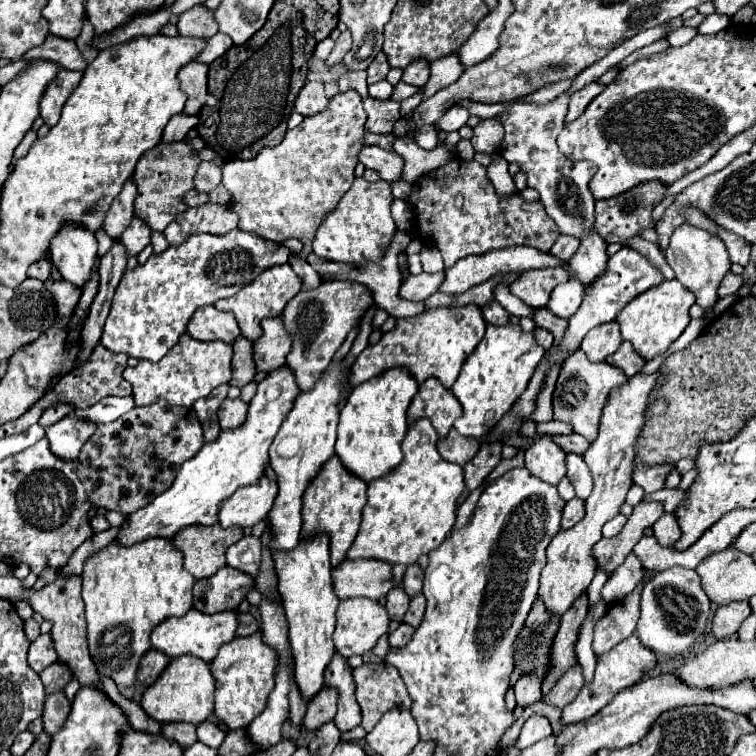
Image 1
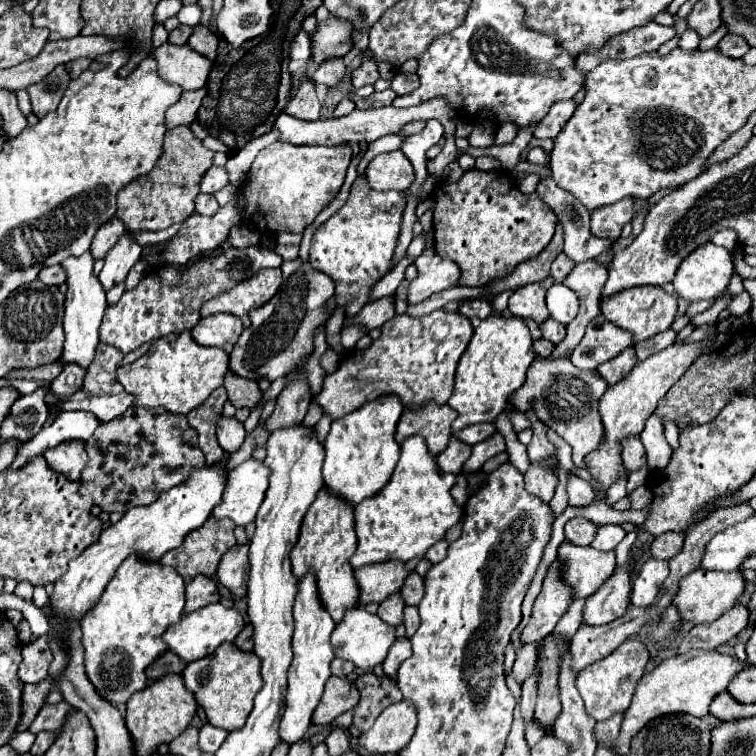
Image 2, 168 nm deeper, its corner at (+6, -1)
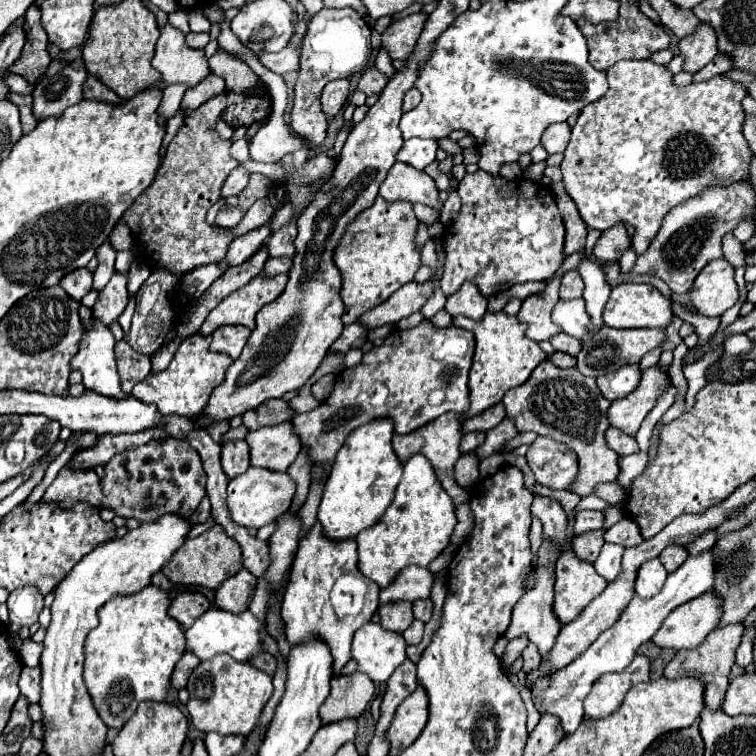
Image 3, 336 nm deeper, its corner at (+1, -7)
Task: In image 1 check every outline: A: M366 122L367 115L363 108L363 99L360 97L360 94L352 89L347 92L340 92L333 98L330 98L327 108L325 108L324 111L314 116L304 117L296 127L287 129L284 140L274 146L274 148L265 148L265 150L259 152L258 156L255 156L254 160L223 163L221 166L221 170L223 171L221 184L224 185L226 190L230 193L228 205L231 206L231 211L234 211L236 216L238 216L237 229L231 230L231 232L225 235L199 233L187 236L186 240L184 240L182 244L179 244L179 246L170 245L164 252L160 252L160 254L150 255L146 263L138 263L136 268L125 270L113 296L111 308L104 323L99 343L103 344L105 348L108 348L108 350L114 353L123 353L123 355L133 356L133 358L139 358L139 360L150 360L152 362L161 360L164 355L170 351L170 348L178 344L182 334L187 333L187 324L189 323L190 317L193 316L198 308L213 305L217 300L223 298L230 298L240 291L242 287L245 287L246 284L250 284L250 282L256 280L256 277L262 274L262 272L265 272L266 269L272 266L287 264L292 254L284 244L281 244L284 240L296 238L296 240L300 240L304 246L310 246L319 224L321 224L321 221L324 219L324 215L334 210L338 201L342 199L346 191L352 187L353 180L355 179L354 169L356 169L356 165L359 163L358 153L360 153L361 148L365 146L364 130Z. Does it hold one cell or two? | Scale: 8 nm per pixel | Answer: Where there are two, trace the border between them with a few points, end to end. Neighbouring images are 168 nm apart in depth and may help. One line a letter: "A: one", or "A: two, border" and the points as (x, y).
A: two, border (237, 229), (251, 231), (264, 239), (280, 243)

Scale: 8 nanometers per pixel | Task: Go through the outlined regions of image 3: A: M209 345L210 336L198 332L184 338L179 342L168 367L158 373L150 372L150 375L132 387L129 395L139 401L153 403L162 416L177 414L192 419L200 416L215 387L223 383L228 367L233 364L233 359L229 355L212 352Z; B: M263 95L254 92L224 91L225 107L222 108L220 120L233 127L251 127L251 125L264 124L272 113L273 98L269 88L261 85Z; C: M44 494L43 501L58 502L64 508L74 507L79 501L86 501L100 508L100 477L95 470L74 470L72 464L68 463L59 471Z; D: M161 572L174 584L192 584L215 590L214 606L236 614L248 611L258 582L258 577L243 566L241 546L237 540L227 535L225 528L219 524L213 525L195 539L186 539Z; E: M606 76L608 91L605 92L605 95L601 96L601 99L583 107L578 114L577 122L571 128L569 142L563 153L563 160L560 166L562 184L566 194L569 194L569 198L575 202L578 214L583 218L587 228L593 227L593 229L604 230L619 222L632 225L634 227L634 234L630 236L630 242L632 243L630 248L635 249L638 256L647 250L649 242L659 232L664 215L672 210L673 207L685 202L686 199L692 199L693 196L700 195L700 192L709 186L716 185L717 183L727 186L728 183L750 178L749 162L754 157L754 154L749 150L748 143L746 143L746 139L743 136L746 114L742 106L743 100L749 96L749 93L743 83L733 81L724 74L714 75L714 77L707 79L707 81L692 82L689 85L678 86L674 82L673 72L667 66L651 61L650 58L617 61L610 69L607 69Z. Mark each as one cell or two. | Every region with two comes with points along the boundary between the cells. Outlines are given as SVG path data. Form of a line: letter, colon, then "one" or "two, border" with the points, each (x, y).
A: one
B: one
C: one
D: two, border (244, 566), (229, 576), (215, 590)
E: one

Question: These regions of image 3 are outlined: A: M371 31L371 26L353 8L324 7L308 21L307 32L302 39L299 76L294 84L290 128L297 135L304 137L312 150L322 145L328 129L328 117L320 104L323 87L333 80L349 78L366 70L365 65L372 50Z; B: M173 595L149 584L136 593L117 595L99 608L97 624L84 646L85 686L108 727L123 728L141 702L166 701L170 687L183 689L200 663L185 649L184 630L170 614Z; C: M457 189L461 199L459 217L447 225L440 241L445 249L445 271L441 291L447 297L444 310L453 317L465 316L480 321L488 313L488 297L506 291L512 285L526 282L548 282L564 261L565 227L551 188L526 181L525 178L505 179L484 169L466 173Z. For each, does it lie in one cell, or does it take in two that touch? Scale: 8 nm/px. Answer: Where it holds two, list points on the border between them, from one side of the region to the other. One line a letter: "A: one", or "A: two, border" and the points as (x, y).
A: one
B: two, border (185, 649), (171, 671), (170, 686)
C: two, border (447, 297), (466, 281), (471, 282), (487, 297)

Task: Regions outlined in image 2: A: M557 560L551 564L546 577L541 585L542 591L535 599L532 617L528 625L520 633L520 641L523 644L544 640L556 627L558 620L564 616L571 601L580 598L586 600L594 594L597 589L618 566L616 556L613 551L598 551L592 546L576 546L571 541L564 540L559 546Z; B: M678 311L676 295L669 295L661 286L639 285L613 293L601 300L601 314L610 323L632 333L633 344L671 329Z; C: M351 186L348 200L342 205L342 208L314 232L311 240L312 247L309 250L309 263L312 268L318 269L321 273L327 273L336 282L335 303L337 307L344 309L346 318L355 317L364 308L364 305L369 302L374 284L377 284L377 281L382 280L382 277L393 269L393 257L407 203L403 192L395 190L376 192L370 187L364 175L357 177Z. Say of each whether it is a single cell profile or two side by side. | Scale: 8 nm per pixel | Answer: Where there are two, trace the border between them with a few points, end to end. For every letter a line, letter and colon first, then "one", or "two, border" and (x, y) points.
A: two, border (556, 560), (559, 562), (559, 576), (571, 589), (572, 599)
B: one
C: one

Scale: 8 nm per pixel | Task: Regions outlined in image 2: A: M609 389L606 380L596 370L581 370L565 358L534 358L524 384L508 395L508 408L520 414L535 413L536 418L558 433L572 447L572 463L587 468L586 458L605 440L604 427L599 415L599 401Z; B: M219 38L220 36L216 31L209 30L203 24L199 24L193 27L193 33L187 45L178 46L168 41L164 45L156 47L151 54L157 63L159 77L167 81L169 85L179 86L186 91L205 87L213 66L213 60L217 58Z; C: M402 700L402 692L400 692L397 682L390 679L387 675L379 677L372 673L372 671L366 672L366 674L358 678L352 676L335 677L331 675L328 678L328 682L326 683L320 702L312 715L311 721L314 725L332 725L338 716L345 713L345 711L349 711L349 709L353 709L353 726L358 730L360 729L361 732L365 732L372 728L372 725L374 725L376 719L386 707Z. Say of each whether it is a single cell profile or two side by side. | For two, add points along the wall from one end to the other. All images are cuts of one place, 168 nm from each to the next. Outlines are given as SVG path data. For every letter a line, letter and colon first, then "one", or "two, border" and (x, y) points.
A: one
B: two, border (187, 45), (200, 53), (212, 60)
C: two, border (354, 677), (354, 684), (359, 693), (359, 701), (352, 708)

